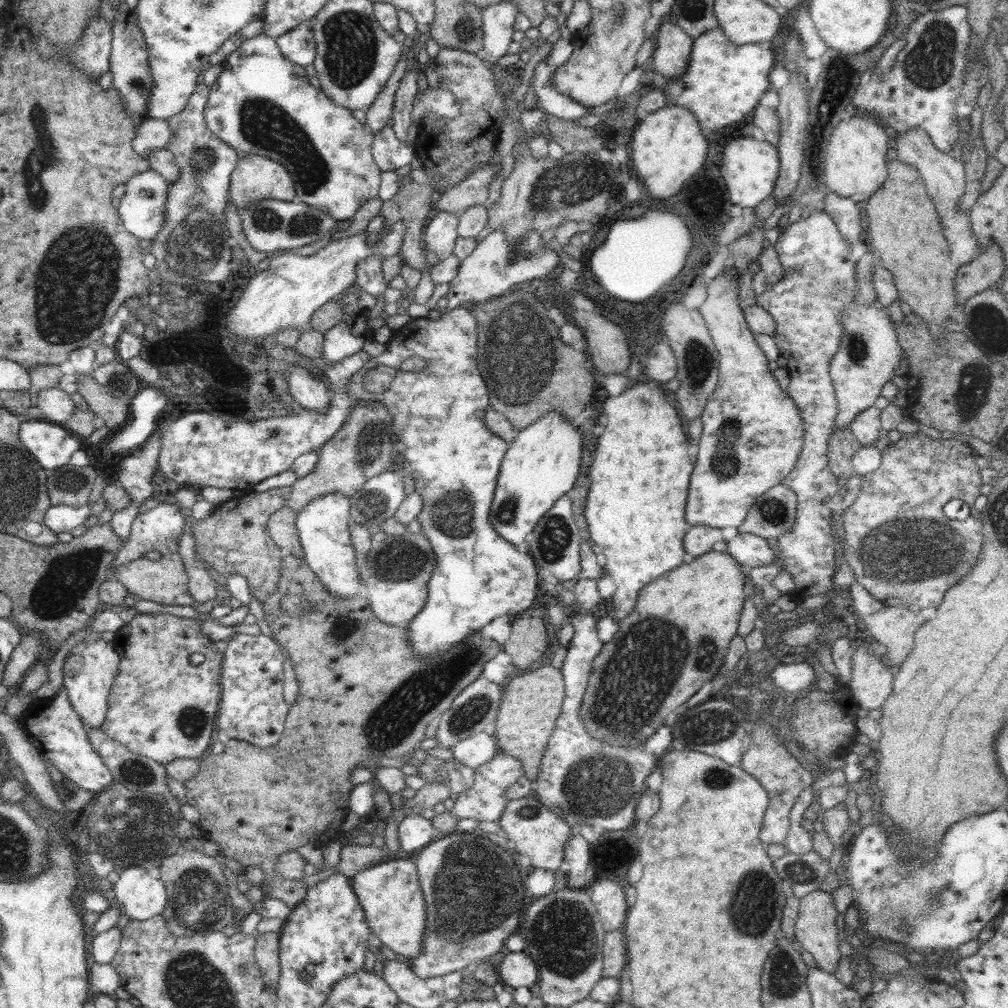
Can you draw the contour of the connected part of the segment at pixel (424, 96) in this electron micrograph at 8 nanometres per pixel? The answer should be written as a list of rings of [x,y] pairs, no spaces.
[[[429,86],[420,95],[415,95],[411,119],[417,128],[421,127],[422,119],[429,119],[429,114],[441,116],[443,119],[452,119],[459,116],[461,111],[457,98],[444,88]]]

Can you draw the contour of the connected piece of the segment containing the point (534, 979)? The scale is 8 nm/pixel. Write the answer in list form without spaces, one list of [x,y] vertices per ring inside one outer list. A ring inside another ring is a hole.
[[[511,952],[504,956],[504,960],[498,966],[500,980],[512,988],[520,986],[532,986],[539,981],[539,972],[534,960],[524,952]]]

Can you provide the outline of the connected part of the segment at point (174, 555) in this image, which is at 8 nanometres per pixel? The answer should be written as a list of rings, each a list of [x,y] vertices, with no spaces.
[[[176,551],[165,554],[157,560],[149,560],[142,556],[126,564],[119,564],[113,578],[123,584],[132,594],[138,594],[142,600],[151,600],[161,605],[192,606],[197,604],[188,592],[189,578],[185,572],[185,564]]]

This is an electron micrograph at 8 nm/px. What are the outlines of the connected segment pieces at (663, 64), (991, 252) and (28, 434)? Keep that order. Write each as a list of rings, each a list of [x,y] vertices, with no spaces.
[[[662,21],[655,37],[654,68],[658,75],[677,81],[686,72],[693,38],[674,21]]]
[[[991,244],[968,264],[960,266],[954,283],[957,302],[963,305],[970,296],[994,287],[1005,267],[1002,249],[997,244]]]
[[[30,420],[24,422],[19,428],[20,440],[28,449],[28,452],[39,462],[41,468],[52,470],[68,464],[70,456],[79,449],[78,439],[61,424],[56,424],[47,420]]]

